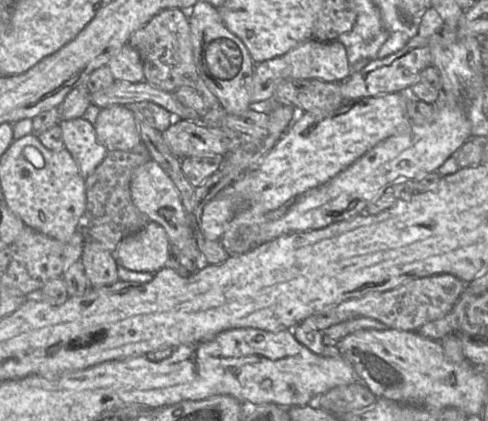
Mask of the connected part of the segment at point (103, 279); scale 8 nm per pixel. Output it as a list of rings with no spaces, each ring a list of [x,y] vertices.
[[[86,239],[80,262],[93,288],[110,286],[120,280],[117,260],[99,243]]]

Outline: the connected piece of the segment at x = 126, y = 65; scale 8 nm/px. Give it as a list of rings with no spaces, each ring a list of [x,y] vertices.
[[[126,43],[107,64],[115,80],[140,83],[144,82],[143,63],[139,52]]]

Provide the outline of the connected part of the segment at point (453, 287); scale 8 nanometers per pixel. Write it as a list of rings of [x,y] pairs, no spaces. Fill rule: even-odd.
[[[437,274],[409,280],[388,291],[368,292],[360,297],[348,299],[303,321],[313,329],[323,332],[332,325],[356,318],[368,317],[380,321],[390,329],[417,332],[424,324],[443,318],[460,298],[465,283],[451,274]]]

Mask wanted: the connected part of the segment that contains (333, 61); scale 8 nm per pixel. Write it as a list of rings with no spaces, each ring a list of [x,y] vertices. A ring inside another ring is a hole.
[[[314,37],[306,40],[289,52],[256,63],[251,83],[250,101],[252,105],[268,104],[274,99],[277,87],[284,81],[294,79],[319,79],[325,82],[345,81],[352,73],[345,46],[336,40],[322,42]]]

